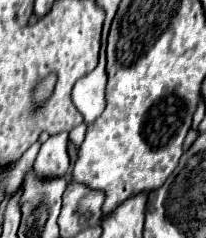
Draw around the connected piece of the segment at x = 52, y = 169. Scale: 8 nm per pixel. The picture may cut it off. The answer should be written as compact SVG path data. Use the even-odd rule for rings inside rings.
M69 133L51 135L39 149L41 155L35 159L35 169L41 177L61 177L69 169Z

